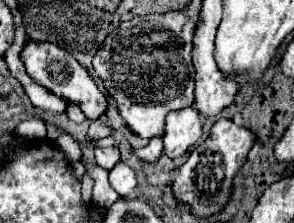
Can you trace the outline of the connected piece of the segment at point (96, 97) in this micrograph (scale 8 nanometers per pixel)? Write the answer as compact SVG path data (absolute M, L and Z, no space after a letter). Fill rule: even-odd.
M28 41L28 45L22 51L22 59L26 63L28 75L32 75L32 79L36 83L40 83L46 89L54 91L54 95L58 95L58 97L62 97L70 103L76 103L82 109L82 113L86 115L86 119L96 121L106 113L108 101L106 101L104 93L98 89L92 75L68 51L64 51L64 49L60 49L58 45L52 45L52 43Z

